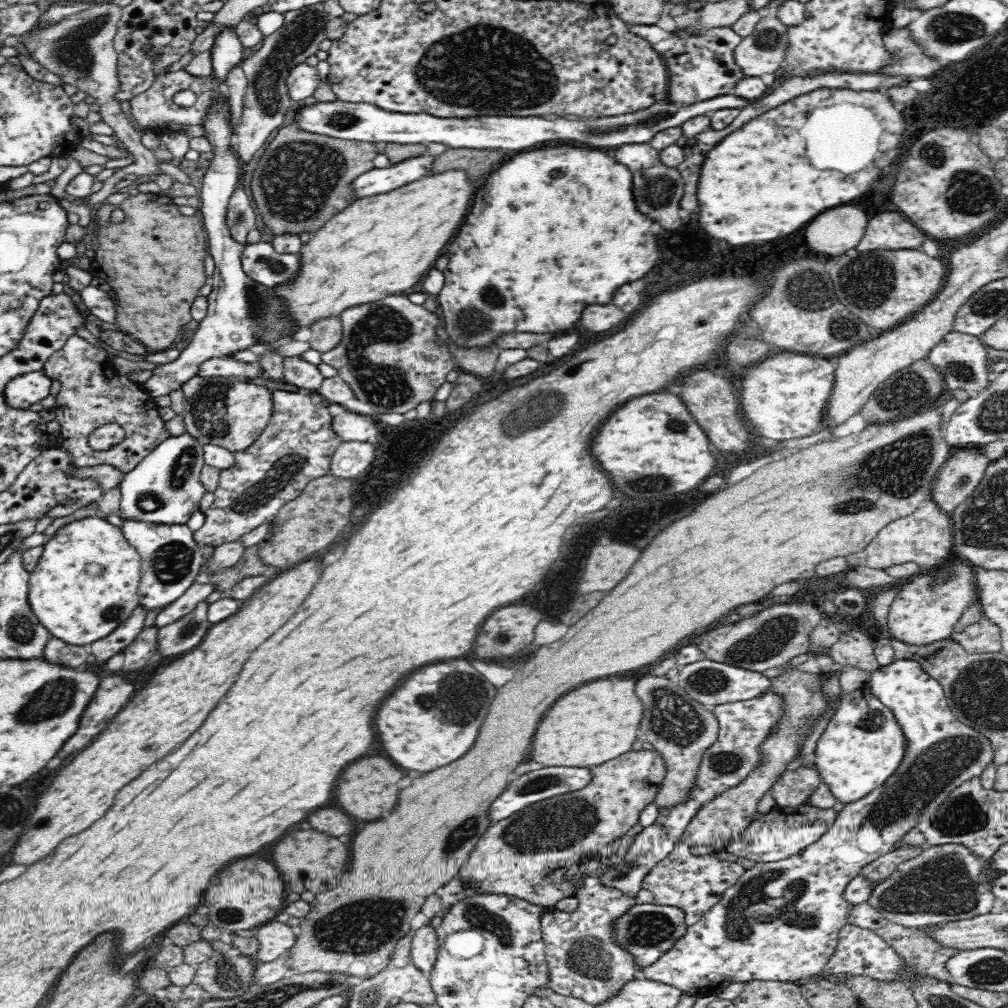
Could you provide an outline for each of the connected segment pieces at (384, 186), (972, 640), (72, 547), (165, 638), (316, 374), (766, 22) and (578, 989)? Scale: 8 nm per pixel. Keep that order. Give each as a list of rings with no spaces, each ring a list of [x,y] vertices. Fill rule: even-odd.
[[[427,153],[408,157],[388,168],[374,167],[354,180],[352,189],[356,193],[356,198],[359,199],[402,188],[406,184],[420,180],[423,176],[432,175],[432,162],[434,160],[435,157]]]
[[[986,616],[964,628],[964,632],[953,631],[948,638],[958,641],[966,651],[974,654],[1003,650],[1000,627]]]
[[[100,515],[93,516],[90,518],[84,518],[83,520],[78,520],[72,522],[60,528],[56,534],[44,544],[44,554],[42,554],[42,558],[40,558],[40,562],[38,562],[38,566],[36,566],[36,570],[33,570],[29,573],[29,591],[28,591],[28,602],[30,602],[30,606],[32,606],[32,610],[34,610],[34,614],[38,616],[38,620],[40,620],[40,624],[54,636],[54,638],[59,638],[64,642],[68,642],[70,644],[75,644],[76,646],[84,646],[85,644],[92,644],[92,642],[96,642],[96,640],[100,640],[100,638],[104,638],[108,636],[111,632],[114,632],[122,622],[126,622],[126,618],[130,618],[132,616],[132,612],[134,612],[134,608],[140,604],[139,601],[139,584],[142,572],[142,562],[140,553],[126,542],[127,538],[122,536],[121,528],[117,528],[108,522],[106,519],[103,519]]]
[[[202,600],[190,614],[158,629],[157,651],[160,652],[160,656],[170,658],[184,654],[204,640],[207,630],[212,625],[207,617],[208,607],[206,600]]]
[[[300,356],[286,357],[284,359],[283,381],[297,386],[298,389],[308,389],[317,392],[324,381],[318,367],[304,361]]]
[[[762,17],[753,32],[736,45],[733,57],[746,77],[776,74],[782,68],[788,45],[786,29],[778,17]]]
[[[589,875],[574,896],[579,903],[576,910],[564,912],[555,906],[546,907],[540,917],[548,961],[548,990],[582,999],[596,1007],[618,995],[622,986],[634,980],[636,972],[641,969],[636,966],[634,955],[617,944],[613,926],[616,918],[637,905],[637,900],[601,884],[596,875]]]

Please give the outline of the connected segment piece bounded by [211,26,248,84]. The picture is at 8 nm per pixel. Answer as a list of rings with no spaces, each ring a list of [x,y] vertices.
[[[224,28],[218,32],[216,43],[213,45],[211,54],[212,75],[218,81],[225,81],[226,73],[234,68],[240,61],[248,58],[247,54],[243,54],[243,46],[236,34],[234,28]]]

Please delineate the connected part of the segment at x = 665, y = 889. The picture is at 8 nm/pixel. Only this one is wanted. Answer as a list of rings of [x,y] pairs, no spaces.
[[[678,842],[670,854],[648,872],[642,882],[642,889],[654,894],[655,904],[680,908],[684,911],[686,925],[693,926],[702,920],[705,912],[720,903],[724,892],[736,884],[744,872],[744,868],[736,862],[718,860],[714,853],[694,855],[690,853],[688,844]]]

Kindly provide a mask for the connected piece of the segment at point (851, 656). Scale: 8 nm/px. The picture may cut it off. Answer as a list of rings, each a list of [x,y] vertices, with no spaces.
[[[855,628],[840,635],[838,642],[831,646],[829,656],[840,665],[868,672],[881,668],[874,654],[873,640]]]

